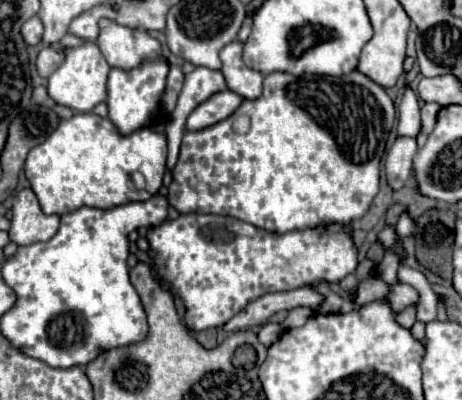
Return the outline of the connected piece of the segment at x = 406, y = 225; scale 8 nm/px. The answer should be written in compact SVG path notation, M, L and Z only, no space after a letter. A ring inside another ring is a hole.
M401 213L401 217L399 217L399 221L397 221L395 229L397 229L399 237L403 239L405 235L413 235L413 233L415 233L415 223L409 219L409 215L407 215L407 213Z

